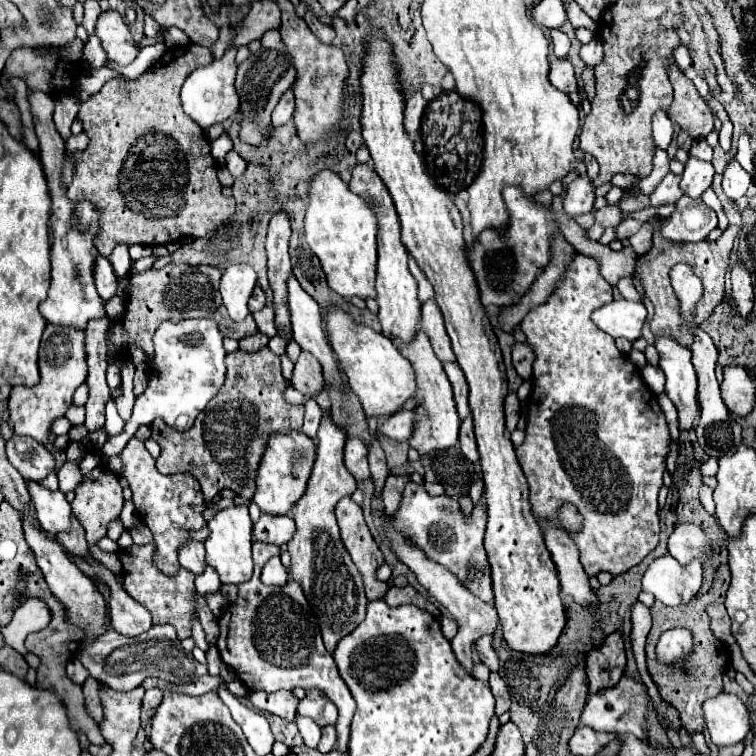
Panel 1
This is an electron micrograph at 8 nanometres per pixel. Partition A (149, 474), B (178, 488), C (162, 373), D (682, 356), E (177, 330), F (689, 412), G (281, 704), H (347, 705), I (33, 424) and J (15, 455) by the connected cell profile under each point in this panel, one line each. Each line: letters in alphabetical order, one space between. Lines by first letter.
A B
C E
D F
G
H
I
J

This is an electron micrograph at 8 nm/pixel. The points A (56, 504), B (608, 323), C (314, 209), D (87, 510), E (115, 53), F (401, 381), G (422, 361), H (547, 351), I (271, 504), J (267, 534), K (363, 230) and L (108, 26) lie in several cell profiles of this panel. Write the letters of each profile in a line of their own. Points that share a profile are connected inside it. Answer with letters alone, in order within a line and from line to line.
A
B
C K
D
E L
F
G
H
I
J

